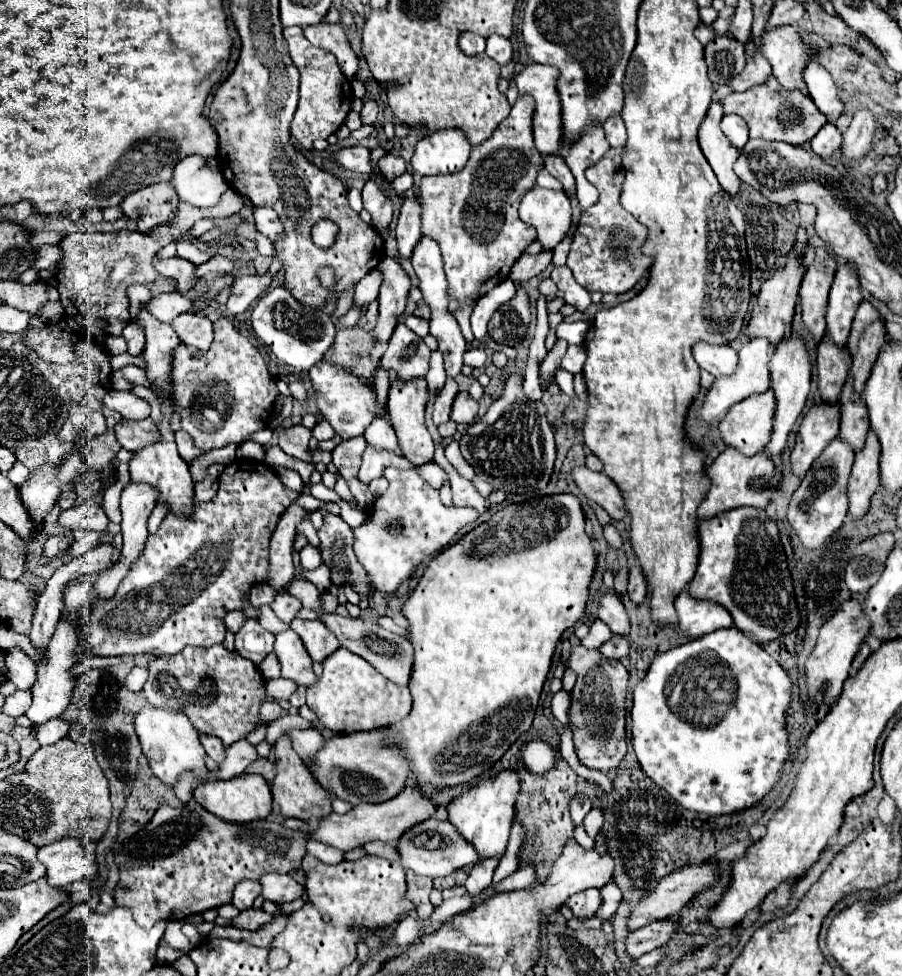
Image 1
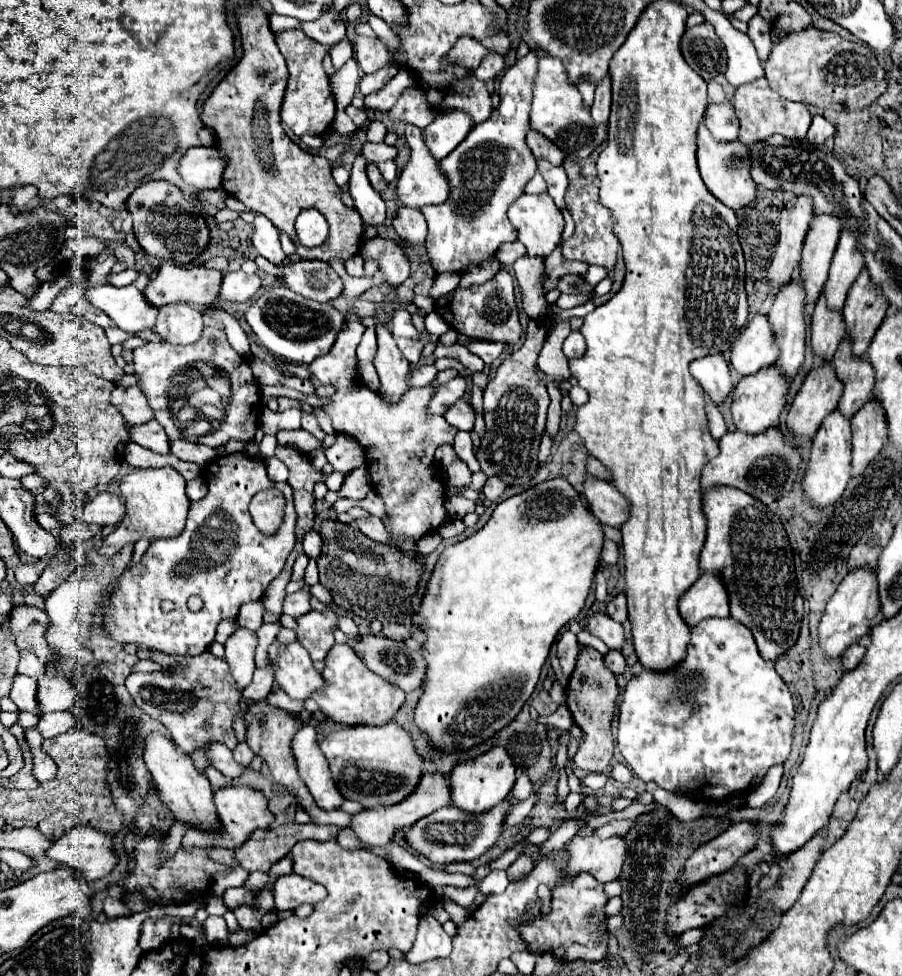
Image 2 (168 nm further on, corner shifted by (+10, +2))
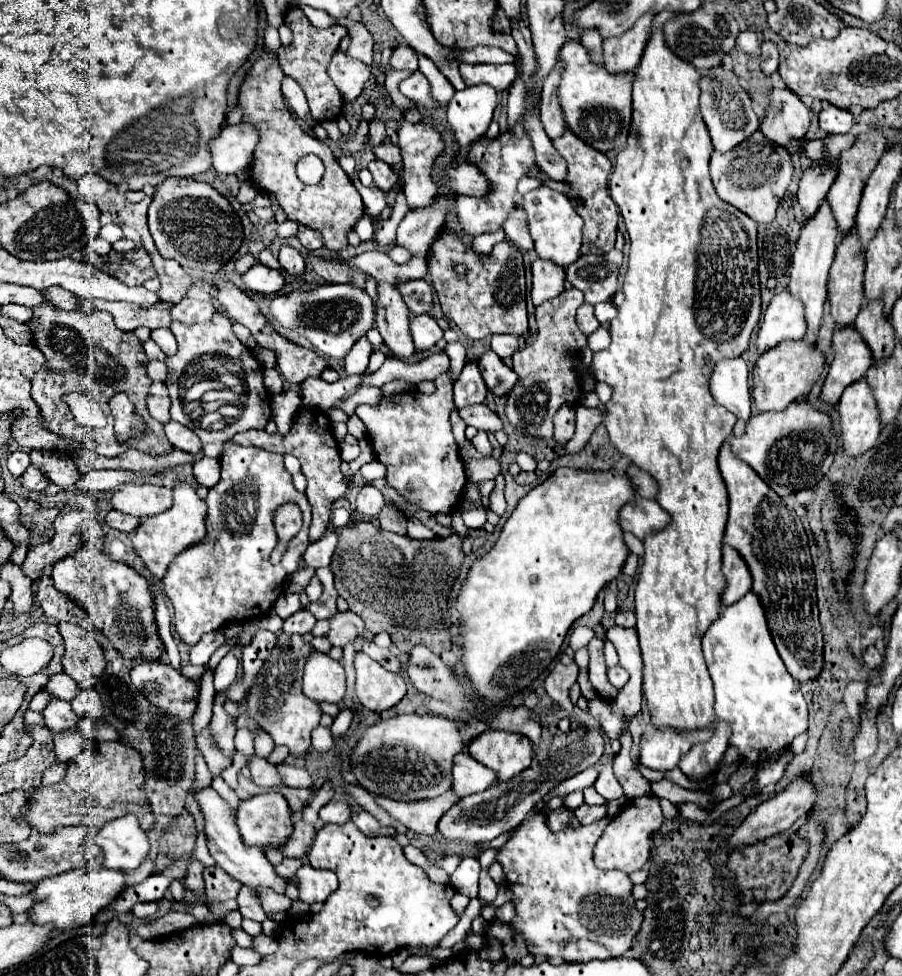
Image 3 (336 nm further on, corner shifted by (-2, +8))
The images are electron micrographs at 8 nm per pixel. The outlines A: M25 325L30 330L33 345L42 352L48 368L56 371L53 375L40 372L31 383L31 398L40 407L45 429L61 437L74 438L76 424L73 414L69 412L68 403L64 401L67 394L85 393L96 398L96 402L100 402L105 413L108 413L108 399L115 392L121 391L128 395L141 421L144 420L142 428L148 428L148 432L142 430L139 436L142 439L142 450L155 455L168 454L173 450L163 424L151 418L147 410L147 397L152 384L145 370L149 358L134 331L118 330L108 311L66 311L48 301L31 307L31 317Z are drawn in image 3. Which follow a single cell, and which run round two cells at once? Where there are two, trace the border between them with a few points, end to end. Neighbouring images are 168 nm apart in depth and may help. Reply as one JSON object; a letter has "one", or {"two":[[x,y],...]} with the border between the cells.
{"A":"one"}

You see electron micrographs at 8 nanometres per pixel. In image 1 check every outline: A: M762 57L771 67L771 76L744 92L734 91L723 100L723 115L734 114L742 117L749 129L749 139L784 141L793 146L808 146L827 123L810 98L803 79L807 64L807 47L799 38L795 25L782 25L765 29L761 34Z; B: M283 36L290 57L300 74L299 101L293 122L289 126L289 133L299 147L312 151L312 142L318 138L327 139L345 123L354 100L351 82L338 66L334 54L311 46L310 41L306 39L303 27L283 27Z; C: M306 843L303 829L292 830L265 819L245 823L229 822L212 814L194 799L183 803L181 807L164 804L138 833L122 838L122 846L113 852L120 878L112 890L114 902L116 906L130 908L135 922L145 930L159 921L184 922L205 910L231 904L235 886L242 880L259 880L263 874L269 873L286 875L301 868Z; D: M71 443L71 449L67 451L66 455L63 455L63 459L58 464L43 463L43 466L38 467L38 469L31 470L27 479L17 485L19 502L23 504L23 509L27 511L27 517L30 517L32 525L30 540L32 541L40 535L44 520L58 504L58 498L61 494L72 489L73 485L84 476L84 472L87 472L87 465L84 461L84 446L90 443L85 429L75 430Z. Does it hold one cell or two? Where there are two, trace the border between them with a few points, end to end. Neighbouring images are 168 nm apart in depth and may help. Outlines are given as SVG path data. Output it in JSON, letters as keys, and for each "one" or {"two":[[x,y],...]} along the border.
{"A":{"two":[[771,75],[785,88],[797,88],[807,93]]},"B":"one","C":"one","D":"one"}

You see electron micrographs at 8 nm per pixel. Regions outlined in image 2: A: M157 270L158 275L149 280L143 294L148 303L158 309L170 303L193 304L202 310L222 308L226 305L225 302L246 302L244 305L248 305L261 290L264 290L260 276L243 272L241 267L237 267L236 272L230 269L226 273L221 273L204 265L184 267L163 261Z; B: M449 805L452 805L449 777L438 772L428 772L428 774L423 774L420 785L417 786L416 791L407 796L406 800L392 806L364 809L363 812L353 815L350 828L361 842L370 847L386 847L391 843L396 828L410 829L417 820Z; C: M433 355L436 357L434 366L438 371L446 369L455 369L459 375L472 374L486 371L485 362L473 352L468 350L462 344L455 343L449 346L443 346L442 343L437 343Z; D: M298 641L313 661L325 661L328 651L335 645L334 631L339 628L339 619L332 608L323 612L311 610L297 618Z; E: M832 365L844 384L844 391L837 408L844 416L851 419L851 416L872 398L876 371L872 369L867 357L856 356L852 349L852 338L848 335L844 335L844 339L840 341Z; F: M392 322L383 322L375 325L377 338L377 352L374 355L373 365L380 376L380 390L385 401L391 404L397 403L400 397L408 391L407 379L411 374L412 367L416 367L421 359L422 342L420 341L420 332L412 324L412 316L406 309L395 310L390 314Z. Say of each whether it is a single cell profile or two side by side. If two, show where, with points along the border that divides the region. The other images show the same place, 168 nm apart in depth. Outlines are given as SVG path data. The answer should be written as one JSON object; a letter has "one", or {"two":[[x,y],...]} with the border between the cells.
{"A":{"two":[[224,273],[218,293],[218,299],[223,304]]},"B":"one","C":{"two":[[436,358],[443,356],[454,357],[466,371]]},"D":"one","E":"one","F":{"two":[[387,323],[395,344],[411,367]]}}

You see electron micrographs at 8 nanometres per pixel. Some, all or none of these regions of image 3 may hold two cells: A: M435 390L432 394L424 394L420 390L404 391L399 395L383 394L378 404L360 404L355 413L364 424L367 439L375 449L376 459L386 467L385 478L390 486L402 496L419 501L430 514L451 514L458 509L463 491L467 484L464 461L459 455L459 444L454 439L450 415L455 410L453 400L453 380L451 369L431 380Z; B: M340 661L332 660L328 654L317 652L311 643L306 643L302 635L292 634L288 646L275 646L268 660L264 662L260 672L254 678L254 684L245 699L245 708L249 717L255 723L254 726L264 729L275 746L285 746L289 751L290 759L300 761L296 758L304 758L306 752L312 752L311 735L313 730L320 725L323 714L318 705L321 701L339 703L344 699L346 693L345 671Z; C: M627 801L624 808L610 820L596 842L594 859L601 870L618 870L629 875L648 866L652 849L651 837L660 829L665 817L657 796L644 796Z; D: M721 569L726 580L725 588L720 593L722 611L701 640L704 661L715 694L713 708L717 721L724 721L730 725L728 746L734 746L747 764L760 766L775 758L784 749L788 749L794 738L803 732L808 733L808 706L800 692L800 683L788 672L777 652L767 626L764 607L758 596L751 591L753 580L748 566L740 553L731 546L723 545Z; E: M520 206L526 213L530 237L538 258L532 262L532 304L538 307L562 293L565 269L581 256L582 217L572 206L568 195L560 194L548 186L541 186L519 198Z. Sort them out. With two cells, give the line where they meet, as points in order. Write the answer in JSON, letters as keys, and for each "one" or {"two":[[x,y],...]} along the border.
{"A":"one","B":{"two":[[313,649],[305,657],[300,688],[305,697],[317,703]]},"C":"one","D":{"two":[[750,591],[738,601],[722,610]]},"E":{"two":[[538,257],[551,260],[565,268]]}}

